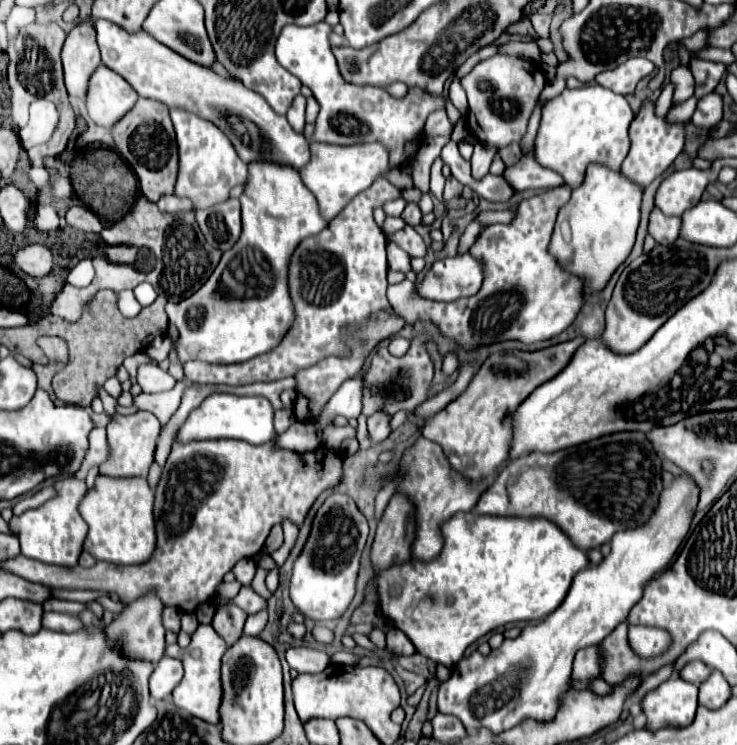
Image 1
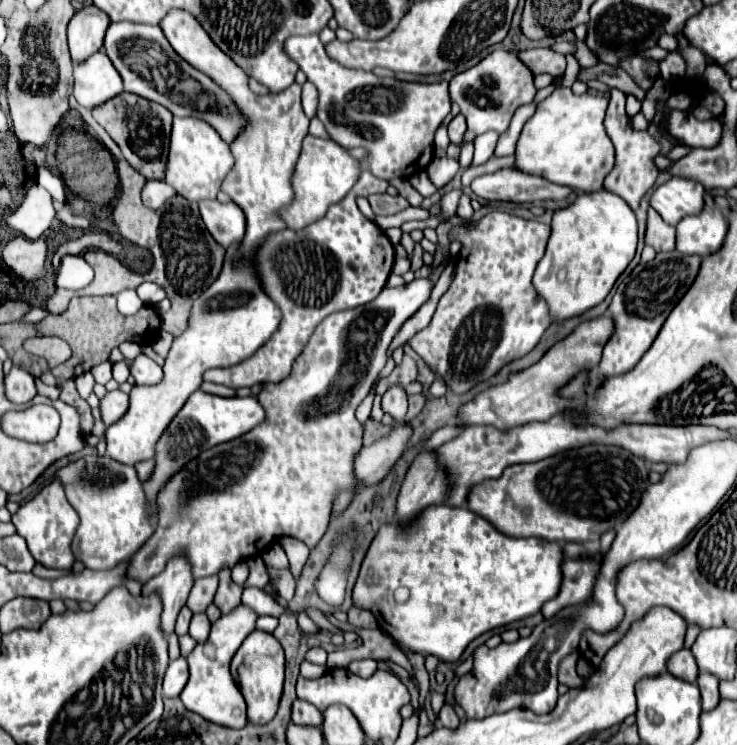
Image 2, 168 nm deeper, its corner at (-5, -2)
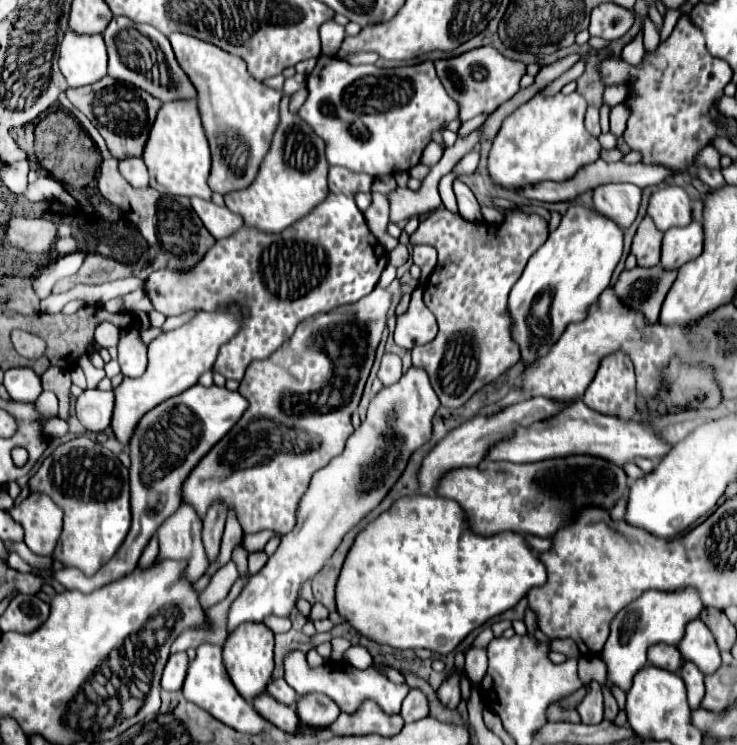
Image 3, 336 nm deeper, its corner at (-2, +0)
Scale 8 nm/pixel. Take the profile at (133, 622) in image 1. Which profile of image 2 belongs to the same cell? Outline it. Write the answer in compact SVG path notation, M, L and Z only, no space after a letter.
M184 556L170 558L166 562L166 568L152 576L144 586L142 594L148 596L152 592L158 592L162 596L164 612L162 612L162 630L164 634L174 632L174 622L180 612L180 608L186 604L188 594L192 590L194 578L192 578L192 566Z

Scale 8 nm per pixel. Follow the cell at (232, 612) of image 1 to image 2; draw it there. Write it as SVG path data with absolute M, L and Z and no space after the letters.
M230 566L220 568L218 572L220 584L218 584L218 592L214 596L214 604L222 610L222 614L228 614L232 608L236 608L240 604L240 596L242 596L242 586L238 586L236 582L232 582L230 578Z

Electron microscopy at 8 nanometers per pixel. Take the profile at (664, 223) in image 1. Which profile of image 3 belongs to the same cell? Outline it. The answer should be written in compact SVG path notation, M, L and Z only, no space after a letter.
M649 216L643 218L643 222L637 228L637 234L633 238L631 252L637 256L639 266L655 266L661 258L661 238L663 232L657 230L655 222L649 220Z

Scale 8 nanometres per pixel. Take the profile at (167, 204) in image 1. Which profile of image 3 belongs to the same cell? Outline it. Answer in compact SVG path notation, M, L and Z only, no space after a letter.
M127 158L119 162L119 172L131 186L149 188L149 172L145 170L143 158Z

